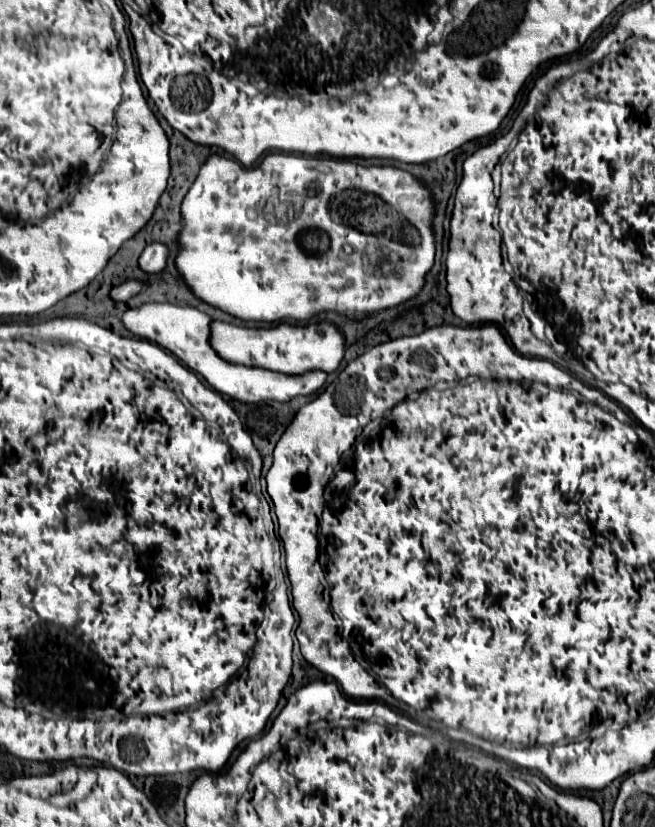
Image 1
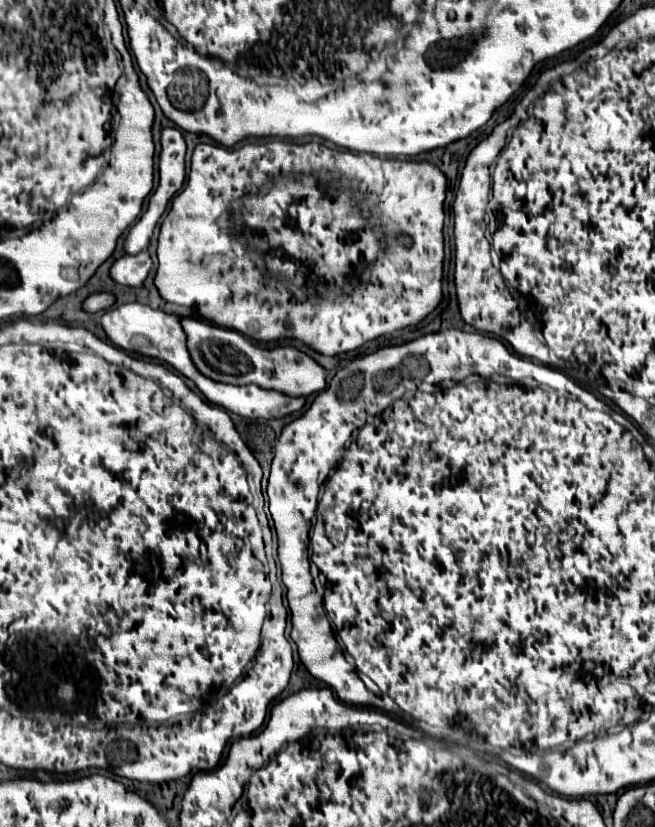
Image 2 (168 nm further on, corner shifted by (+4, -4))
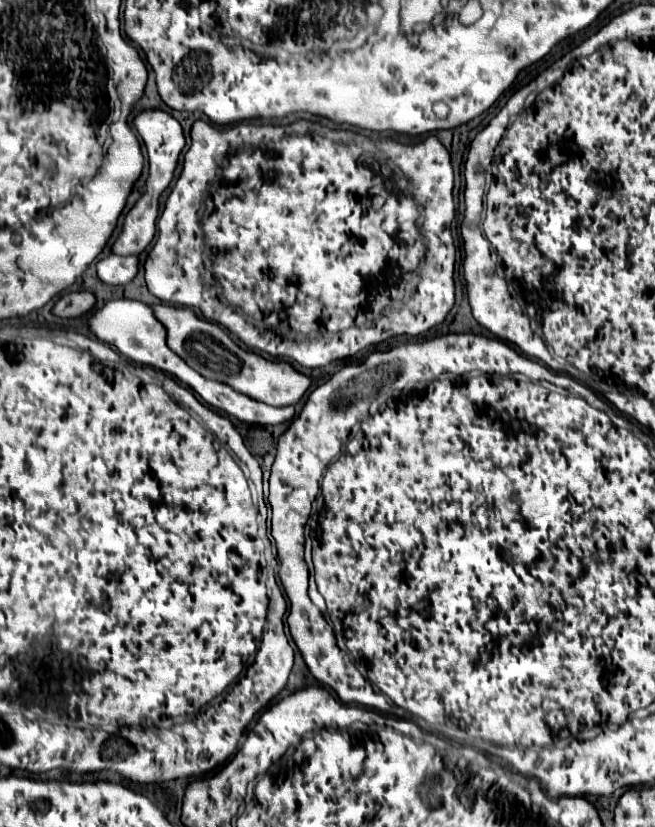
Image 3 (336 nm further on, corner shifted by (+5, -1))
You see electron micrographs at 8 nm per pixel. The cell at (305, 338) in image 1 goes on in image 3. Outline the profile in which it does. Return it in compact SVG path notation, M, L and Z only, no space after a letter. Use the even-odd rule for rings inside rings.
M152 305L156 319L168 331L168 347L178 353L192 369L196 369L206 379L214 379L230 385L234 391L248 395L256 401L262 401L272 407L288 407L296 405L302 395L310 387L310 379L298 371L294 371L286 361L264 359L262 355L242 349L236 345L230 335L216 323L198 319L196 313L188 307L172 307L172 305Z

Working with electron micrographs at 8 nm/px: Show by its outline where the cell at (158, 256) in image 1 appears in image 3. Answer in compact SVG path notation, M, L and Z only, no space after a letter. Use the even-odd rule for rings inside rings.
M108 255L106 259L98 261L96 273L98 273L98 279L106 285L126 285L138 273L138 257Z

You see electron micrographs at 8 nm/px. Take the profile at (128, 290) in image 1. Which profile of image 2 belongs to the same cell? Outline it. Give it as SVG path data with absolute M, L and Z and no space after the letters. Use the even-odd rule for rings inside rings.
M99 292L99 294L93 294L89 296L85 302L83 302L83 308L87 312L99 312L99 310L107 310L115 304L115 294L111 292Z

